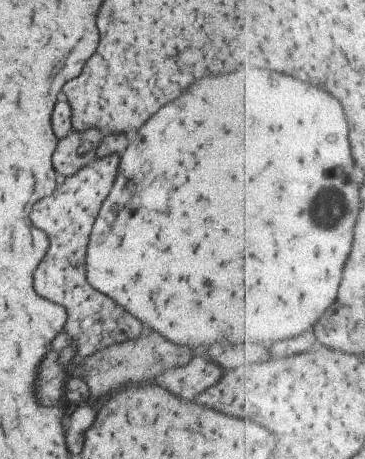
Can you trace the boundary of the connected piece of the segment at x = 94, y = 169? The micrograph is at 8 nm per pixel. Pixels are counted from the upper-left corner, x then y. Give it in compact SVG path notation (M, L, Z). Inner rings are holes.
M113 153L95 158L92 163L82 166L77 174L65 178L53 190L53 194L37 200L29 214L33 226L43 230L49 238L49 248L33 272L33 288L39 296L65 308L67 324L63 332L67 332L67 336L75 342L73 348L76 348L76 353L71 360L74 364L97 350L115 342L137 338L137 334L141 334L141 324L137 322L137 318L127 314L121 306L117 306L101 292L93 290L83 276L83 258L89 230L95 220L95 212L99 212L101 202L111 190L118 159L117 153Z

